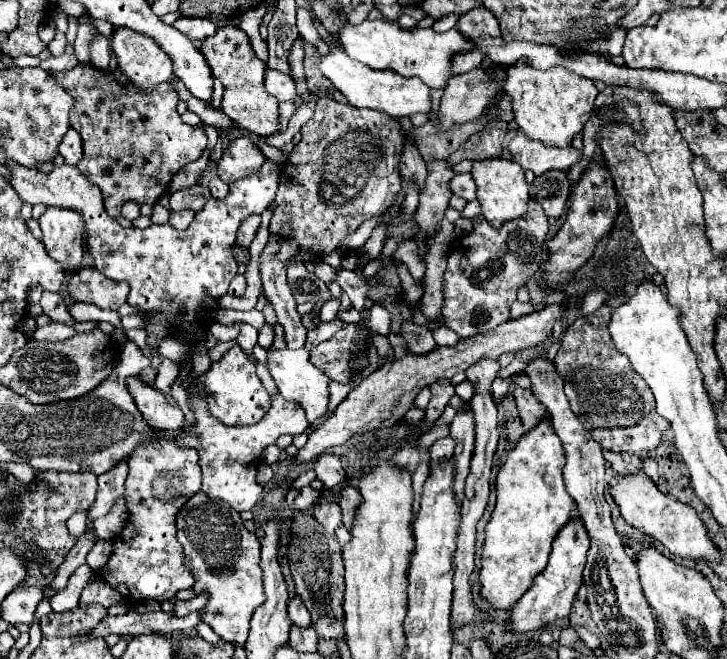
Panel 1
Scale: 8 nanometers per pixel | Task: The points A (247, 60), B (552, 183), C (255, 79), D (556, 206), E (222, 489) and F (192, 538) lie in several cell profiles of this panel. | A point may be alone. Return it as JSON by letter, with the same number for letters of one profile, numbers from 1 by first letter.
{"A":1,"B":2,"C":1,"D":2,"E":3,"F":4}

